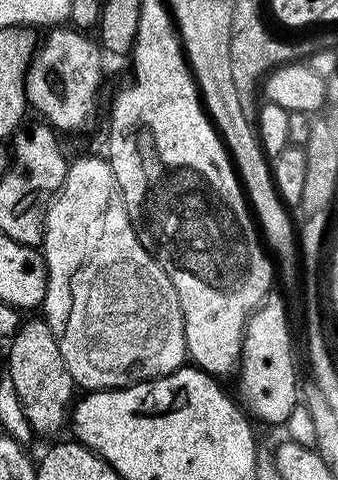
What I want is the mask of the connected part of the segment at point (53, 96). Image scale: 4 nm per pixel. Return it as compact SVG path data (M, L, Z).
M71 25L53 26L45 35L39 40L24 79L31 110L36 110L40 114L37 116L57 132L84 131L96 119L96 98L104 79L101 48L92 44L83 30Z

